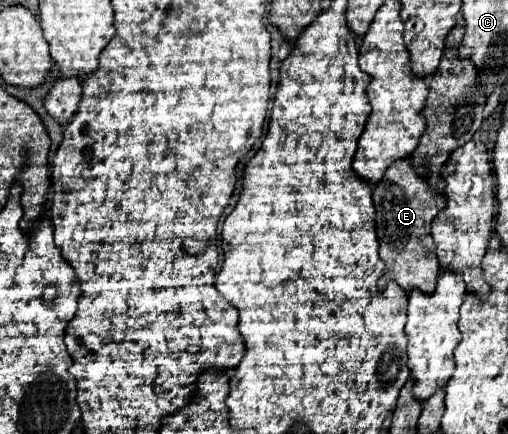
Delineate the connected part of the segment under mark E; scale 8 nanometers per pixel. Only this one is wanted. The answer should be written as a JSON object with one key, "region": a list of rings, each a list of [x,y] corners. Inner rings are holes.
{"region":[[[408,159],[396,161],[388,167],[384,179],[372,191],[376,207],[376,235],[380,241],[380,259],[384,263],[432,259],[434,241],[430,235],[432,219],[444,211],[444,195],[434,195],[428,181],[416,173]]]}

